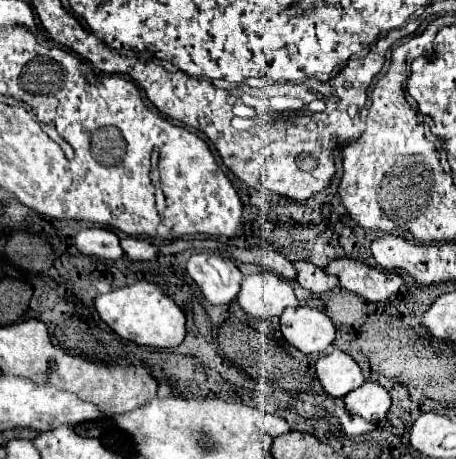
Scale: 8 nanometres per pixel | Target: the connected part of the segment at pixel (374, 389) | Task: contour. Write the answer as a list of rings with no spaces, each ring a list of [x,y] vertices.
[[[365,382],[361,388],[349,392],[343,402],[351,414],[359,414],[367,422],[383,420],[391,406],[389,392],[377,382]]]

